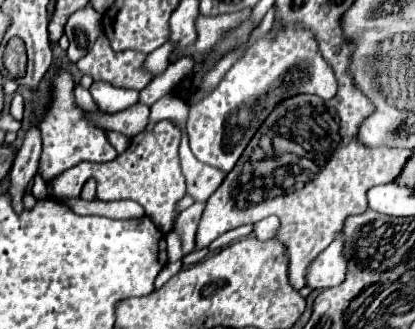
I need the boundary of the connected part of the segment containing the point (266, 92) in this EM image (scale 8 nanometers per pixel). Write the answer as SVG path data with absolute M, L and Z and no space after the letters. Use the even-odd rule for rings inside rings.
M287 28L275 36L267 34L231 66L227 76L209 96L197 104L191 104L187 120L189 146L195 158L203 164L209 164L221 172L231 172L257 126L261 126L269 110L273 110L281 98L317 94L327 100L333 98L335 92L337 82L333 70L325 64L315 38L309 36L307 30Z

